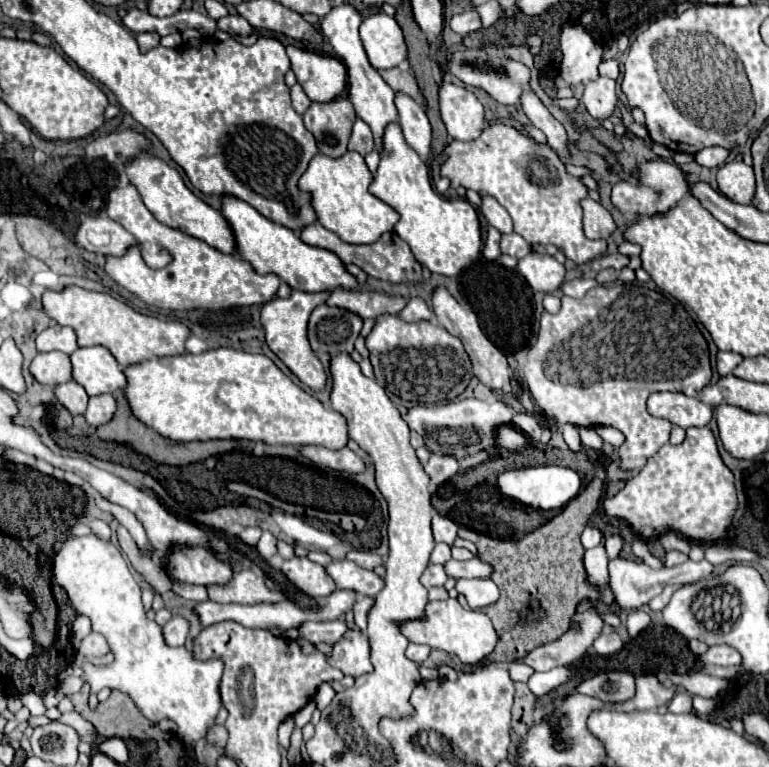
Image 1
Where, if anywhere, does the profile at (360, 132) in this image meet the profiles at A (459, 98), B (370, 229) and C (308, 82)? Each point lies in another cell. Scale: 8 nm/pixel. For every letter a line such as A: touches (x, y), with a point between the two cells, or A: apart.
A: apart
B: touches (356, 152)
C: apart

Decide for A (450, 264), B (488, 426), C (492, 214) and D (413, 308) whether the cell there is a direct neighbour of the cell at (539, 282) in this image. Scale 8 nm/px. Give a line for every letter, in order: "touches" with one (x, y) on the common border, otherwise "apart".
A: apart
B: apart
C: apart
D: apart

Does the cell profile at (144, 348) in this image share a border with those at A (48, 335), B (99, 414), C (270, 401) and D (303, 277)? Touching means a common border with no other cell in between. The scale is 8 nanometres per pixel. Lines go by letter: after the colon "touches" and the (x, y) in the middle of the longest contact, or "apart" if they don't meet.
A: touches (70, 328)
B: apart
C: touches (153, 358)
D: apart

